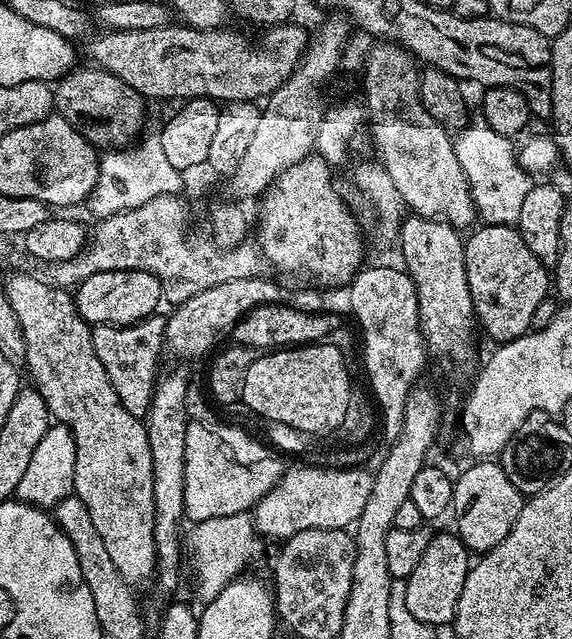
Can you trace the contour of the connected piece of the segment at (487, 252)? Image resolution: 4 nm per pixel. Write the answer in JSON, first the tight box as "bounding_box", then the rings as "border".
{"bounding_box":[465,224,550,342],"border":[[[485,224],[478,232],[472,232],[465,240],[465,265],[476,323],[493,342],[524,336],[531,329],[531,318],[535,318],[539,302],[550,295],[550,269],[531,254],[514,225]]]}

